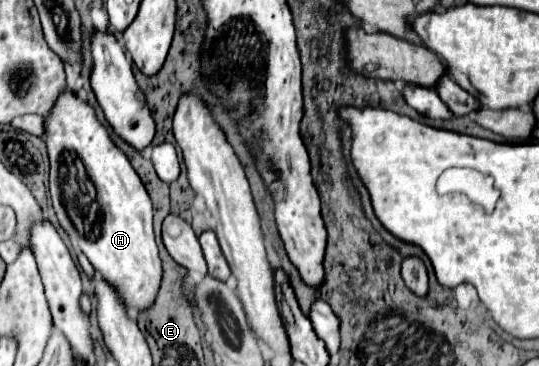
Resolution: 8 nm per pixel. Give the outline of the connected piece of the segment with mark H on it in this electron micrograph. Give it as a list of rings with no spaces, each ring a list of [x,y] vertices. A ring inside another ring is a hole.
[[[69,90],[59,96],[55,112],[47,118],[45,140],[51,160],[49,194],[61,228],[89,258],[95,272],[115,288],[127,314],[137,320],[139,312],[145,312],[155,304],[163,278],[163,266],[153,234],[153,206],[141,178],[129,164],[127,156],[113,144],[109,132],[97,120],[95,110]],[[73,156],[83,162],[85,172],[97,190],[95,202],[99,204],[99,214],[95,218],[89,216],[89,200],[79,196],[83,188],[77,184],[77,176],[73,174],[77,172],[73,168]]]

